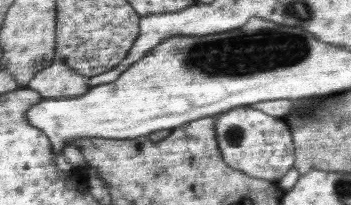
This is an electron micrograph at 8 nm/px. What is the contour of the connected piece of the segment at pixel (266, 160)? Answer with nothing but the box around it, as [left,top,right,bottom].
[215,105,295,184]

